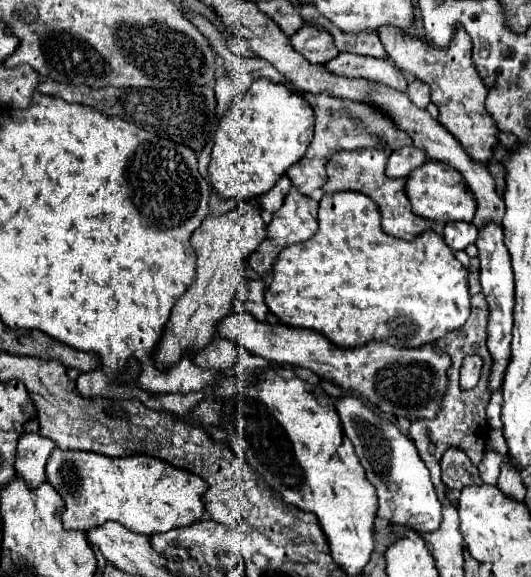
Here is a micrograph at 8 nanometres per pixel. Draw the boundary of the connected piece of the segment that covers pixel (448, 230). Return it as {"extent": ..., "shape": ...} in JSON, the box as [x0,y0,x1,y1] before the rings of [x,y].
{"extent":[444,222,478,250],"shape":[[[448,222],[444,228],[444,242],[450,250],[464,250],[468,244],[474,244],[478,236],[478,228],[472,222]]]}

